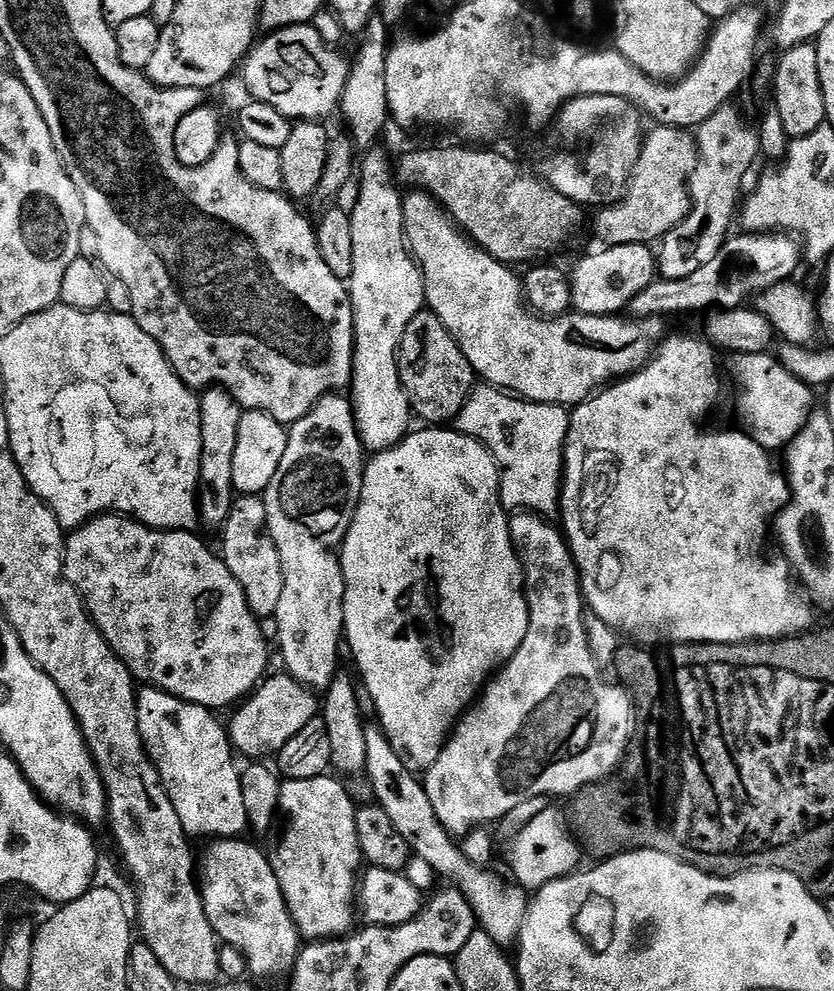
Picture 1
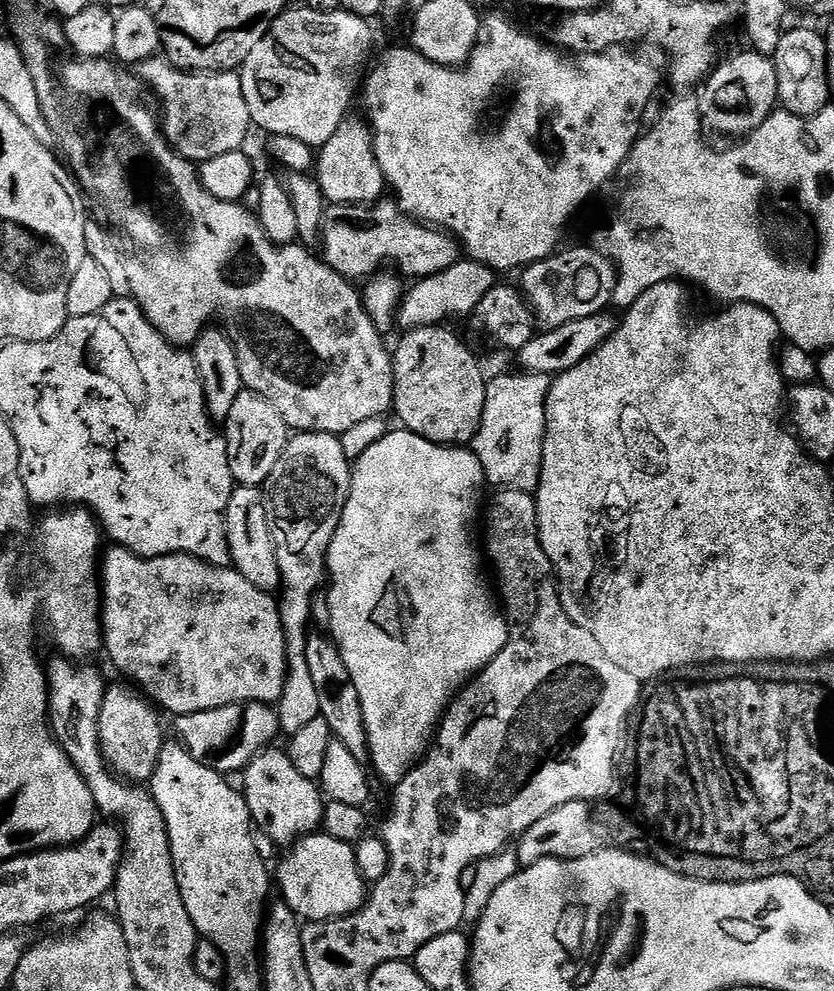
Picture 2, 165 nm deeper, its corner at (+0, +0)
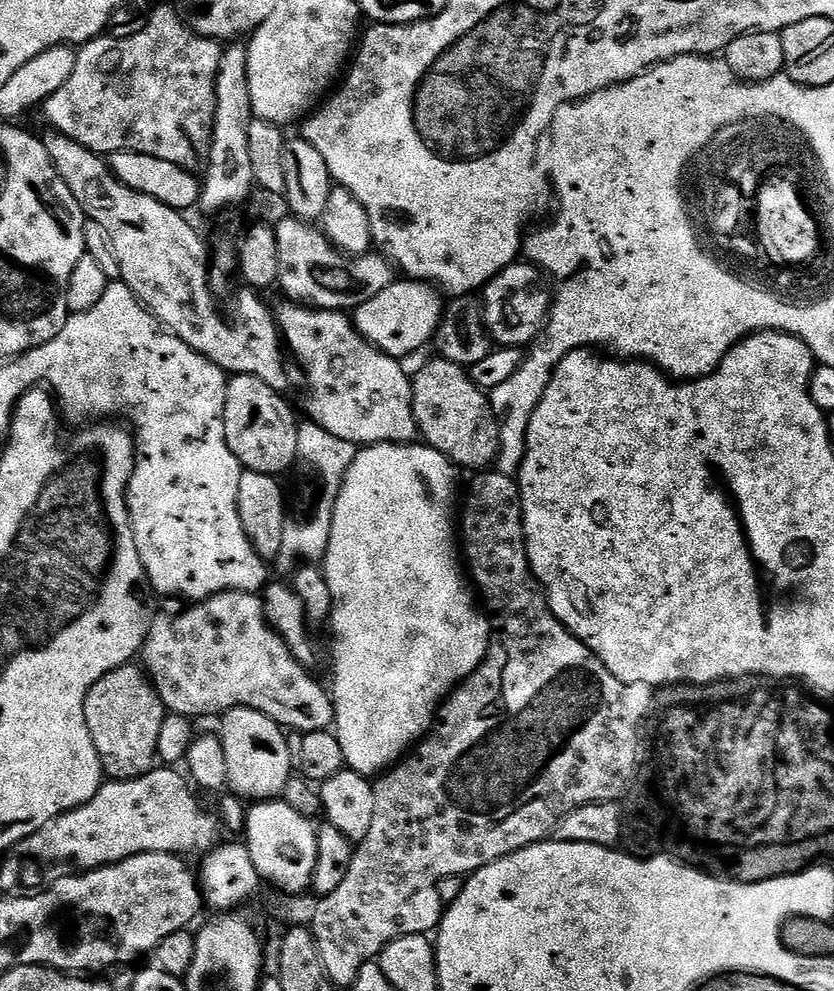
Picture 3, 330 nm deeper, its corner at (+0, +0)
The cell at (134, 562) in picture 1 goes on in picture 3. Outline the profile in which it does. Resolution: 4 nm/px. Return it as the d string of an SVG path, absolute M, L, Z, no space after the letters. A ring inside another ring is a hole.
M230 592L193 603L171 620L163 614L152 621L142 649L142 668L156 688L167 711L174 716L219 717L232 708L249 708L266 714L274 723L291 732L327 732L336 723L329 689L299 664L286 642L269 626L264 616L264 602L250 592Z

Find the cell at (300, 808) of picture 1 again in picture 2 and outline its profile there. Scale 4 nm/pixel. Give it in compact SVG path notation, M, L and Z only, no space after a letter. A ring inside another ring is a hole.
M269 747L249 762L242 773L242 795L257 829L268 828L278 843L288 846L297 838L311 834L321 827L324 818L325 797L317 781L306 778L294 770L287 751Z

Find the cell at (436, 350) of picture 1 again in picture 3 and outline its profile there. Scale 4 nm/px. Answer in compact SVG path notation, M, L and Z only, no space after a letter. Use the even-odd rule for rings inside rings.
M443 358L435 359L430 361L412 380L412 413L416 419L417 433L427 447L441 452L457 469L491 469L496 463L496 457L500 454L500 422L492 409L489 393L477 387L471 375L459 364Z

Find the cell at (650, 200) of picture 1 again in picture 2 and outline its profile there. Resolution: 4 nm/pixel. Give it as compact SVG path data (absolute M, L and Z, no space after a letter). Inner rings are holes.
M461 258L457 264L442 270L433 276L417 279L412 289L403 293L398 313L398 324L401 329L425 328L435 324L443 325L452 322L455 316L471 317L478 302L486 298L487 292L498 282L497 273L487 268L482 262L471 258Z

